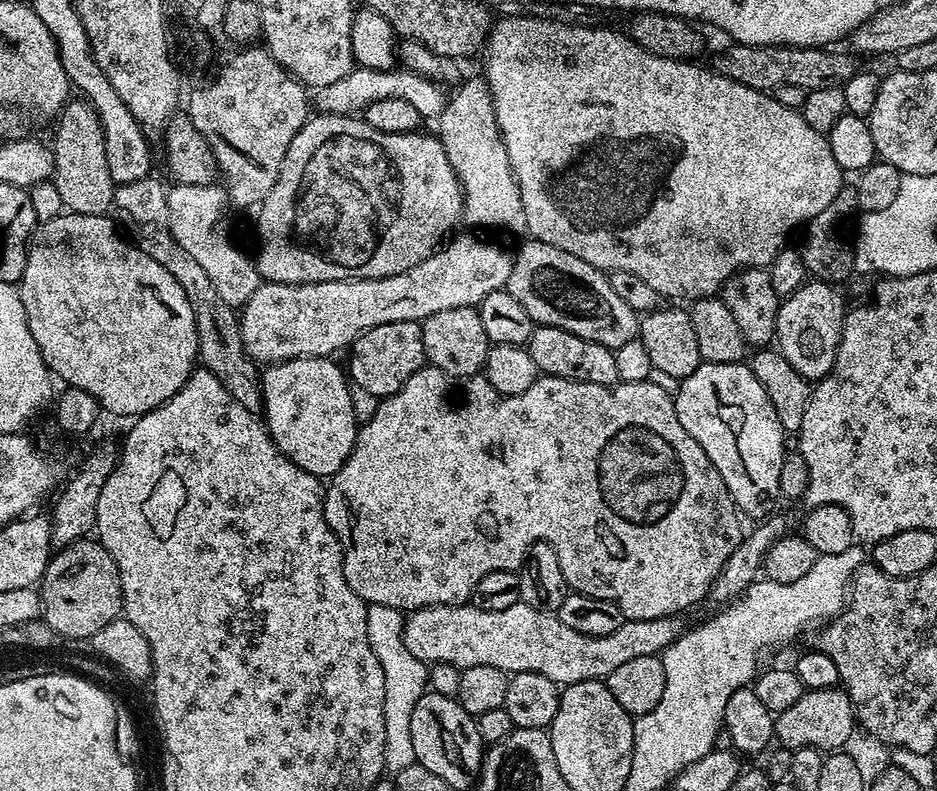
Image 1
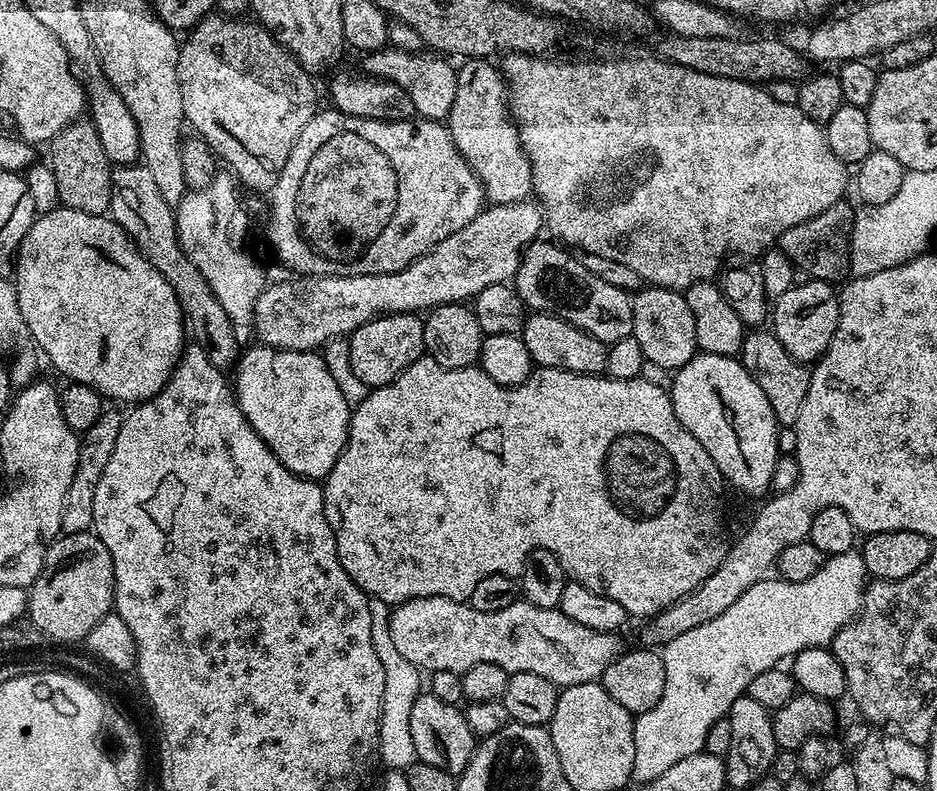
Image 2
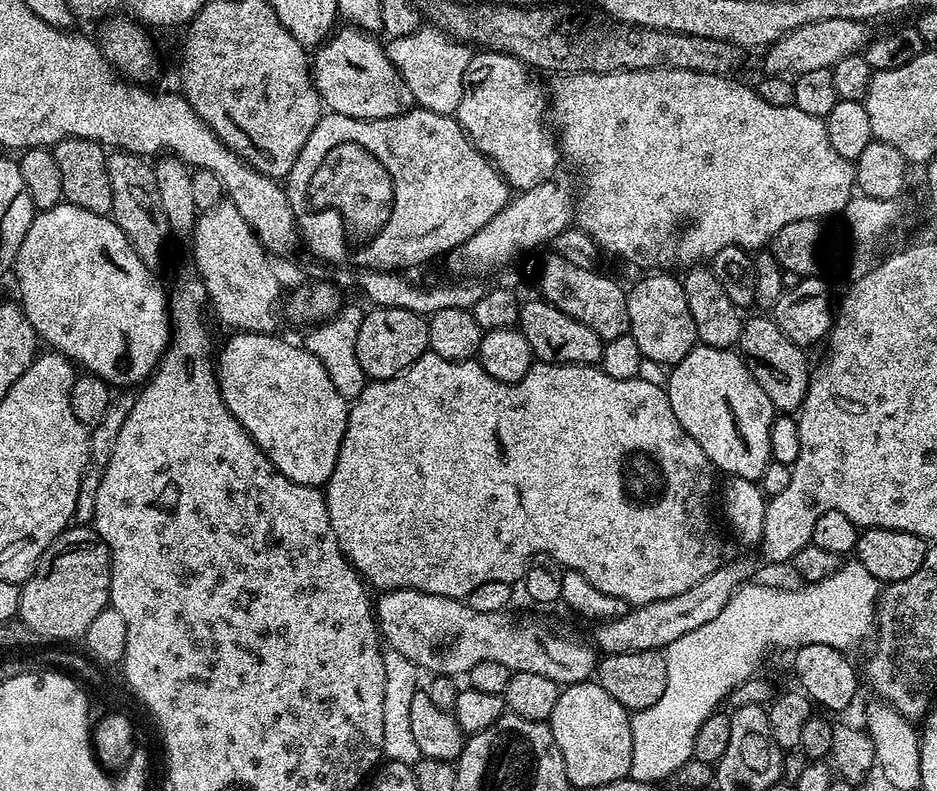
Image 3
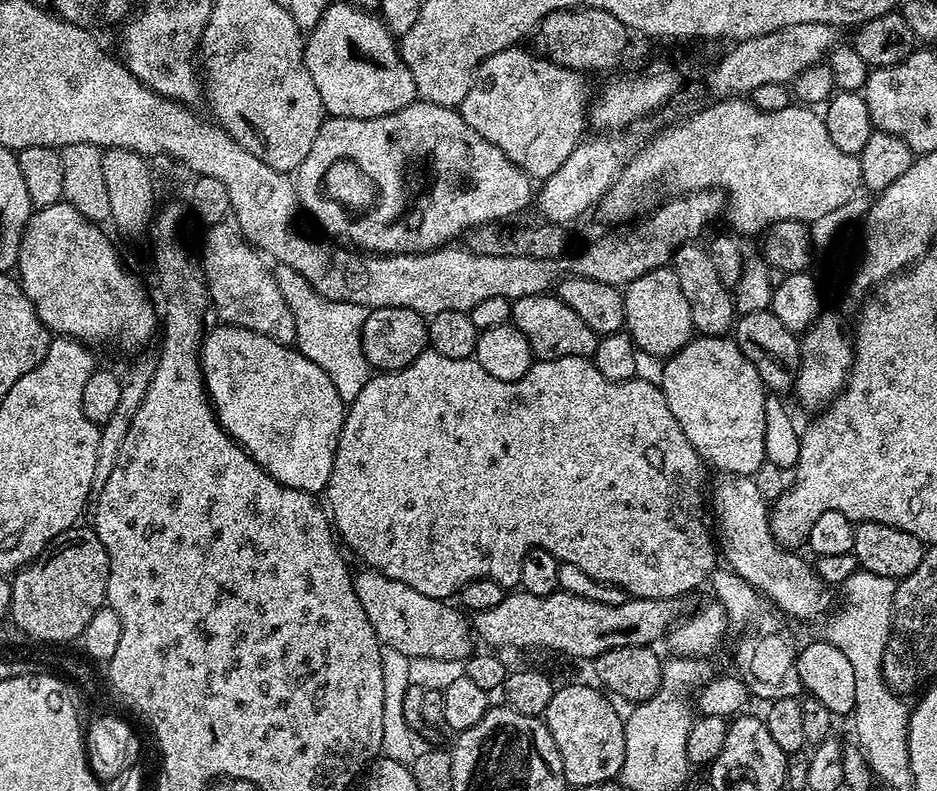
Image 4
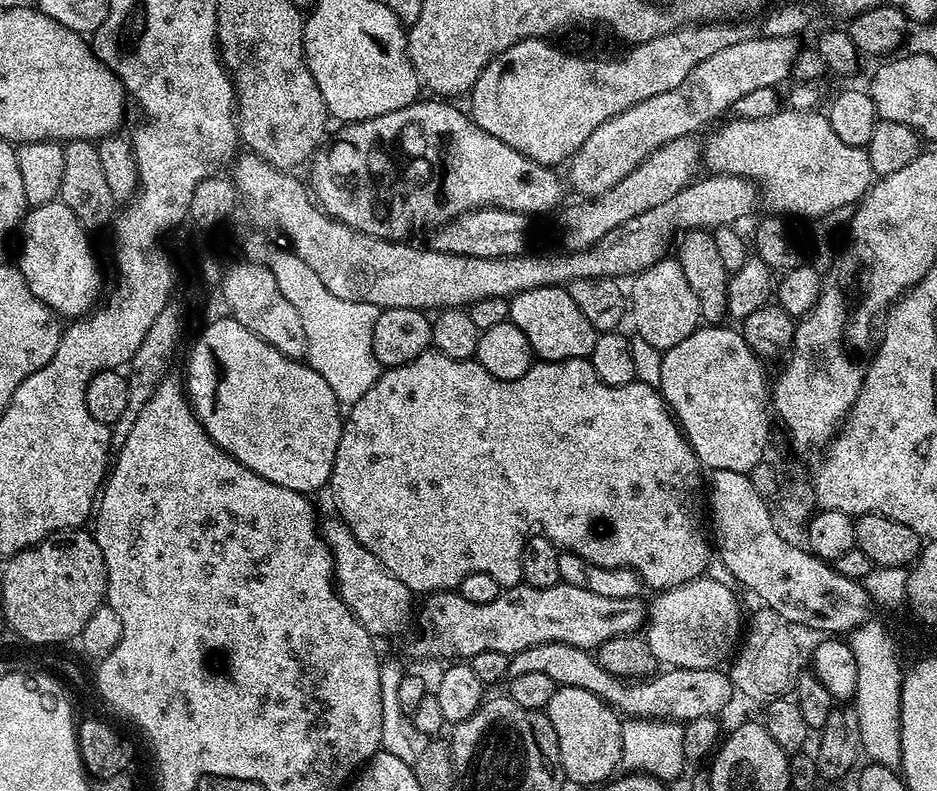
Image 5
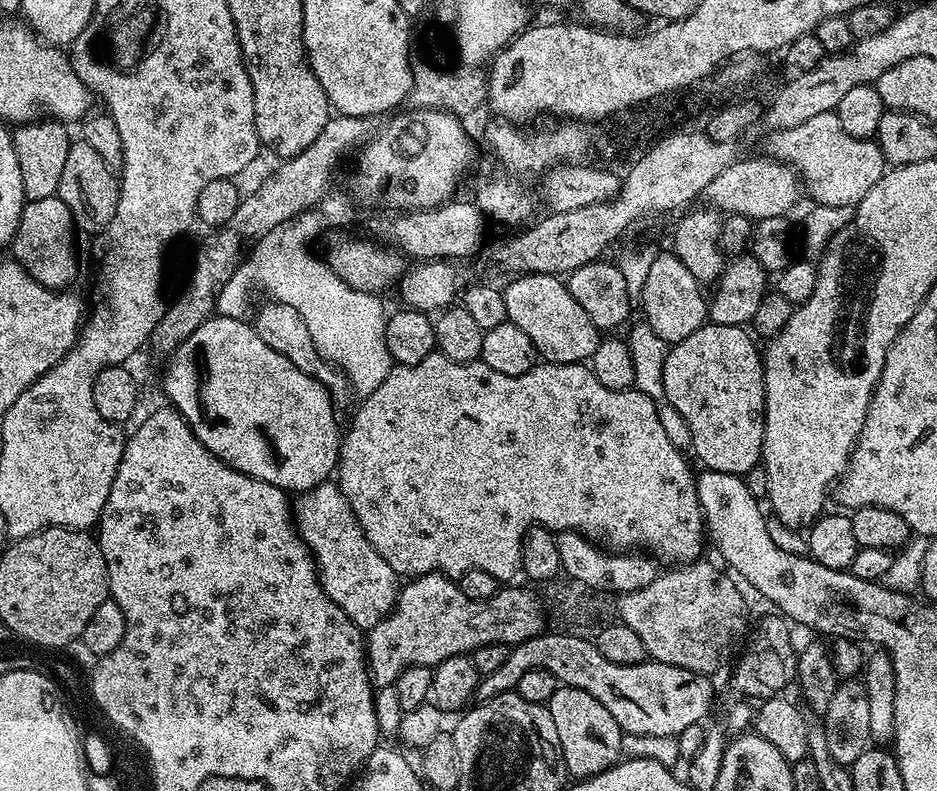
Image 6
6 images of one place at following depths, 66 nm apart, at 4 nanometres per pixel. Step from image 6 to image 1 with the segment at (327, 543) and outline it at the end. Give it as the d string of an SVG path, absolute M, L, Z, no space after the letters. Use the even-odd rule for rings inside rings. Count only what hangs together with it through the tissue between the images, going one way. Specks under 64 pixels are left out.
M523 602L509 606L506 610L478 610L472 603L439 604L426 606L416 612L407 613L404 621L404 641L406 650L414 654L414 658L431 666L434 664L452 664L461 670L470 666L498 666L498 670L507 672L533 672L550 678L556 684L567 686L582 682L580 676L590 676L596 680L596 672L600 672L600 637L593 636L584 640L586 634L578 634L578 630L570 630L560 621L559 615L548 610L532 608Z

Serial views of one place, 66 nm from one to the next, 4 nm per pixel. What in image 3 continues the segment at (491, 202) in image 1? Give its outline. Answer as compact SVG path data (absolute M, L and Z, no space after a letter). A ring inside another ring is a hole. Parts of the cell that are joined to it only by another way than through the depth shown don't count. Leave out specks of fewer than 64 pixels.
M480 50L475 53L468 69L464 71L464 93L455 118L470 142L508 181L509 189L525 192L557 174L556 163L561 163L562 152L553 133L544 129L546 124L546 88L532 76L528 65L505 52Z

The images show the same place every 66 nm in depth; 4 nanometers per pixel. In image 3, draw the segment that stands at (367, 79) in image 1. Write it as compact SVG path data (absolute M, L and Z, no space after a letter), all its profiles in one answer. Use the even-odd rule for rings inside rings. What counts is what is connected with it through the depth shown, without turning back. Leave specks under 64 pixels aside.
M421 26L414 30L414 34L389 39L384 44L384 52L398 74L402 74L406 86L410 86L412 99L419 107L443 116L456 113L464 93L464 71L470 66L474 55L469 45L438 27Z

